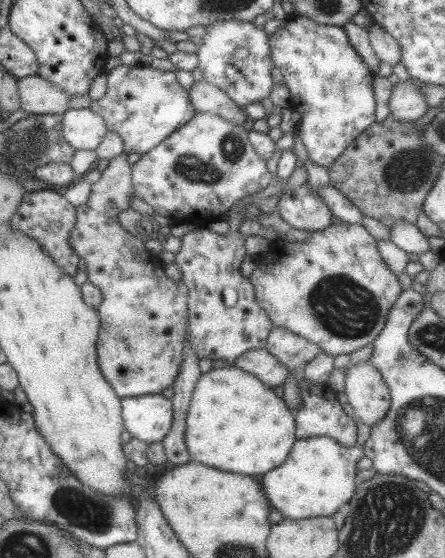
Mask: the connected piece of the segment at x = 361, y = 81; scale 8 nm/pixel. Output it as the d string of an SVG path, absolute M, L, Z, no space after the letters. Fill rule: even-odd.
M291 16L276 32L269 34L269 39L273 64L282 71L291 95L290 108L301 116L295 128L296 136L302 139L310 161L328 170L353 140L375 122L374 72L350 44L343 26L323 25L312 18Z

